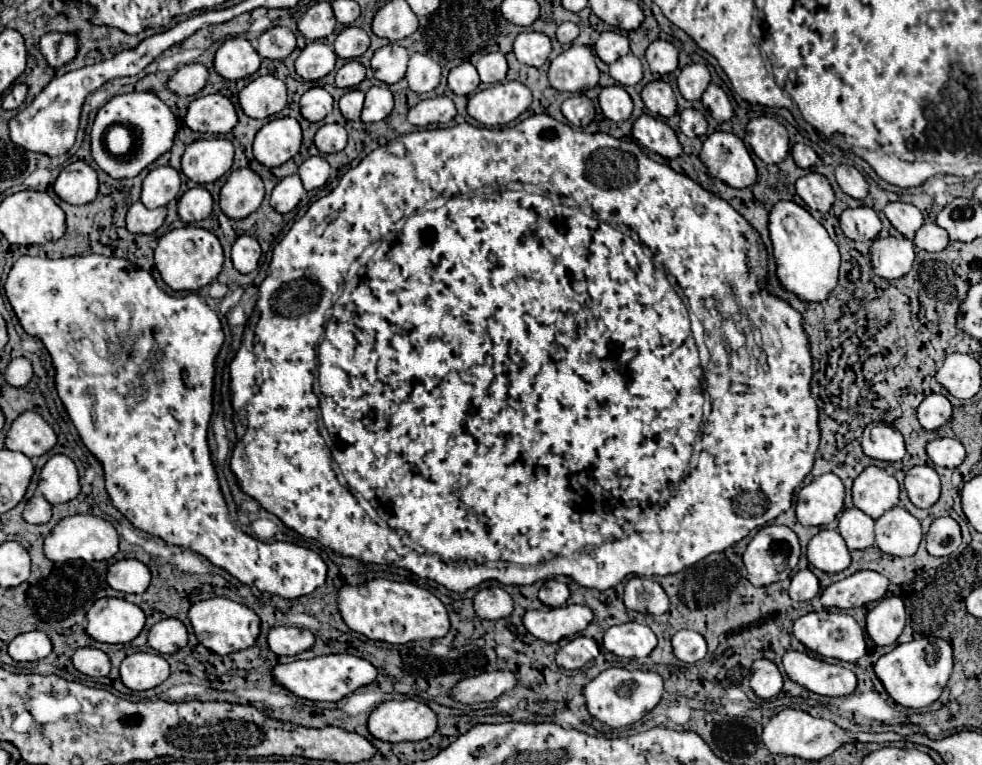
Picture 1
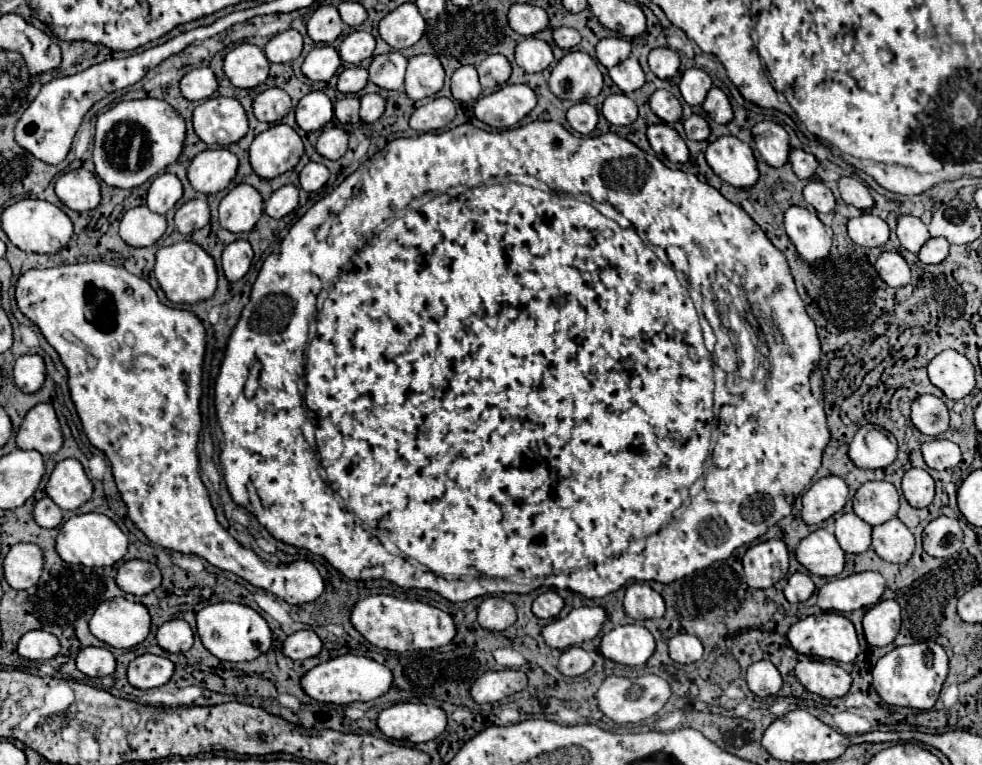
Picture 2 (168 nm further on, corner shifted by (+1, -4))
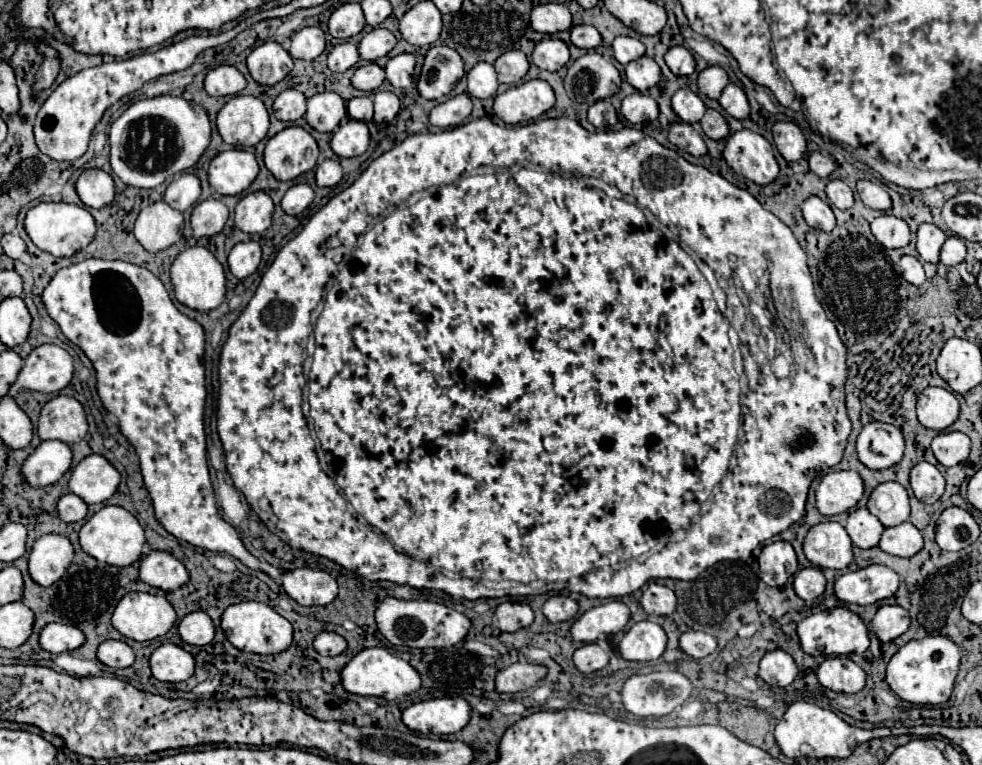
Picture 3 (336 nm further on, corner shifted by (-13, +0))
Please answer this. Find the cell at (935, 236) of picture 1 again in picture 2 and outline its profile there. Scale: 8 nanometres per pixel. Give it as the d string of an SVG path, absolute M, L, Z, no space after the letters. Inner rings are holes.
M942 237L928 239L924 243L924 247L920 249L918 257L926 265L936 265L936 263L942 263L948 257L948 247L950 247L950 243L946 239L942 239Z

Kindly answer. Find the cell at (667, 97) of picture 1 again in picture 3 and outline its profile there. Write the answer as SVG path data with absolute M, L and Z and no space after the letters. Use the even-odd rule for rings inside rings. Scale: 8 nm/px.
M678 89L672 95L672 109L678 113L678 117L684 123L696 123L702 119L706 105L704 101L690 89Z

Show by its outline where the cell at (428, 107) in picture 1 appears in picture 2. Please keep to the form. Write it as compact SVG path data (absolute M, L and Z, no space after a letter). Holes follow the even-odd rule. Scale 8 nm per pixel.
M448 97L434 99L412 113L410 127L416 131L438 131L444 129L456 117L456 105Z

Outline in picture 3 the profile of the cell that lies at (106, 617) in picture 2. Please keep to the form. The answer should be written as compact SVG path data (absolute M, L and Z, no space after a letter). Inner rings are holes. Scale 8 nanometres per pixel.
M128 593L114 609L112 625L126 639L150 641L166 635L174 625L176 613L172 605L158 595Z

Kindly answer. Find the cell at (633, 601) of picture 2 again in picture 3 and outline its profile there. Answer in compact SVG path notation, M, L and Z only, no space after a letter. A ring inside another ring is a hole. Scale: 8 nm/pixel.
M650 581L642 589L640 605L648 615L672 615L676 611L676 595L666 585Z

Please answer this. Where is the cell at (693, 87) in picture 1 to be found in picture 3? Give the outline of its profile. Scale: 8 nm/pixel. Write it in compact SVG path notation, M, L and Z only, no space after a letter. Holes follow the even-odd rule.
M706 67L698 75L698 89L710 99L720 99L722 89L728 85L728 75L722 67Z

